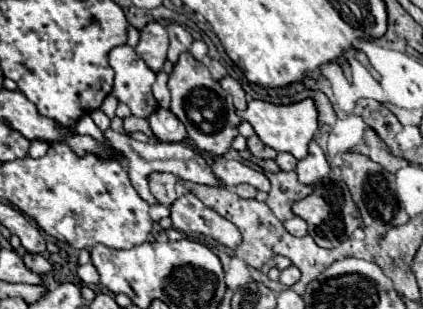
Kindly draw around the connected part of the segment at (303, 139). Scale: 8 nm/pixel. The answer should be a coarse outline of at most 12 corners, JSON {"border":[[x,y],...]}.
{"border":[[250,101],[238,113],[260,141],[296,159],[318,129],[316,105]]}

